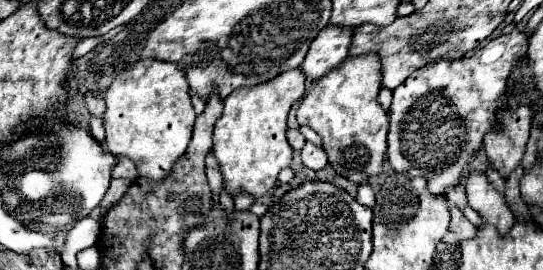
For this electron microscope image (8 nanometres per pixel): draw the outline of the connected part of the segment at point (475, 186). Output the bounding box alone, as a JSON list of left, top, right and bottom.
[467,173,515,237]

